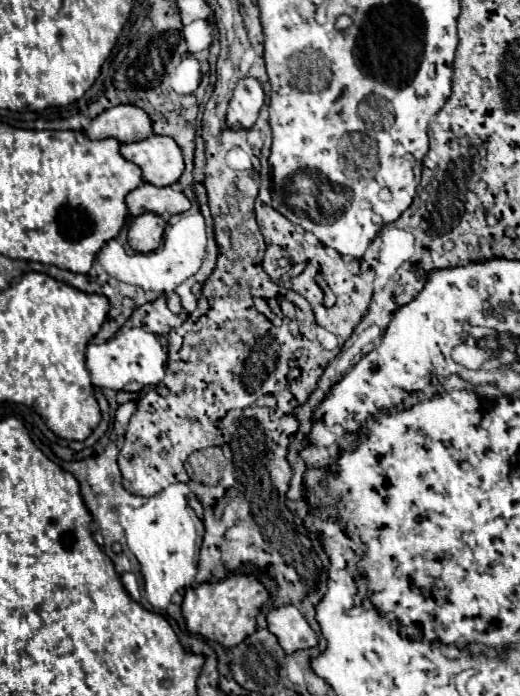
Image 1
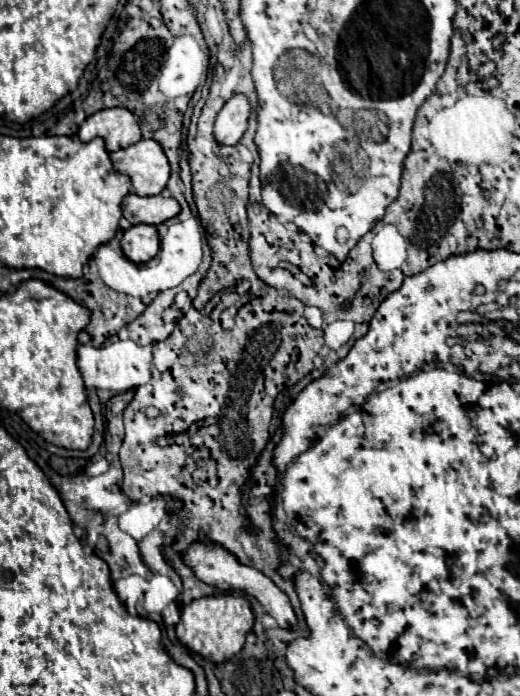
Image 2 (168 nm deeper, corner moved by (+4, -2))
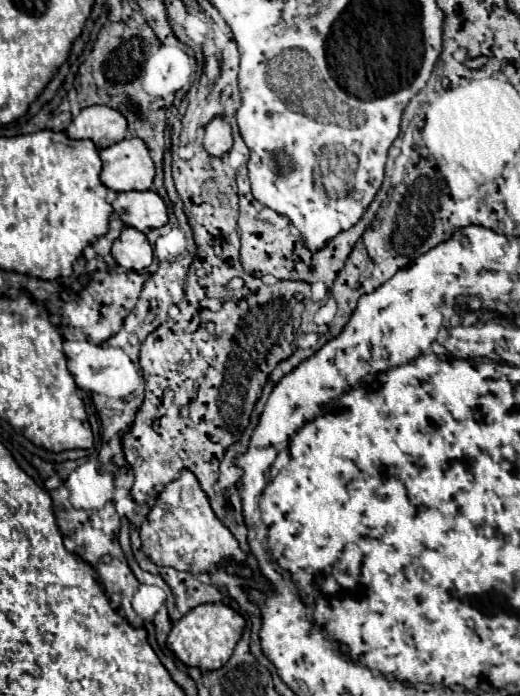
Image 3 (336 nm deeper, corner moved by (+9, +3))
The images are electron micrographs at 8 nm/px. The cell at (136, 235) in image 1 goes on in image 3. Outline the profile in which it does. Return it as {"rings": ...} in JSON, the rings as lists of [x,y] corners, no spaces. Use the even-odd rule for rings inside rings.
{"rings":[[[123,228],[121,236],[113,242],[111,256],[125,270],[141,272],[151,264],[153,250],[151,250],[151,244],[143,232],[133,230],[133,228]]]}

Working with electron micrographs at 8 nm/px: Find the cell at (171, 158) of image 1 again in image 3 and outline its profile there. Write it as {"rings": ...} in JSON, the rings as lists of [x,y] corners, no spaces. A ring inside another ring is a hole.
{"rings":[[[141,138],[121,140],[101,150],[103,170],[101,182],[113,192],[149,190],[155,176],[155,166]]]}

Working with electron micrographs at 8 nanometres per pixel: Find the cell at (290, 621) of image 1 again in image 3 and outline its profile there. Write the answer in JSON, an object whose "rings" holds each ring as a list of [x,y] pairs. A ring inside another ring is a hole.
{"rings":[[[183,470],[177,480],[169,482],[159,492],[147,520],[139,528],[139,534],[145,556],[157,566],[171,566],[183,572],[211,572],[221,560],[231,558],[233,564],[227,568],[227,572],[245,578],[251,576],[251,570],[241,564],[245,554],[241,552],[237,540],[215,516],[207,494],[199,486],[195,474],[189,470]]]}

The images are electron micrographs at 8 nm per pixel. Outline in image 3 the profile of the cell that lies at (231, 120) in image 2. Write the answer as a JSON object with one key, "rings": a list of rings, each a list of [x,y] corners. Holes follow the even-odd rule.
{"rings":[[[221,118],[213,120],[207,128],[205,128],[205,138],[203,138],[203,146],[209,152],[209,156],[213,158],[223,158],[229,150],[231,150],[231,130],[229,124],[223,122]]]}

